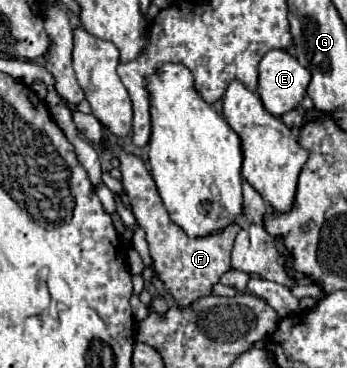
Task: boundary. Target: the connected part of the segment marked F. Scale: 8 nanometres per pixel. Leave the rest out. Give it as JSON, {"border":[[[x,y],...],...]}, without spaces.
{"border":[[[78,111],[78,113],[72,113],[72,117],[74,117],[74,123],[76,123],[80,135],[84,135],[92,145],[104,145],[120,161],[118,169],[122,173],[122,187],[130,199],[130,211],[136,217],[138,227],[142,227],[146,231],[146,241],[150,247],[154,273],[164,283],[164,287],[172,293],[176,305],[188,307],[194,301],[198,301],[200,297],[212,295],[212,287],[216,283],[220,283],[220,277],[228,269],[232,269],[230,267],[230,251],[232,251],[232,243],[234,243],[236,233],[242,229],[240,221],[246,219],[246,213],[240,213],[234,223],[230,223],[228,227],[224,227],[218,233],[190,239],[178,225],[174,225],[170,221],[170,217],[164,209],[164,203],[156,191],[154,179],[152,179],[150,171],[146,169],[144,161],[138,159],[136,155],[126,153],[120,145],[116,145],[112,141],[112,135],[108,133],[108,129],[104,129],[104,125],[100,125],[100,121],[96,121],[94,115],[84,115]]]}

